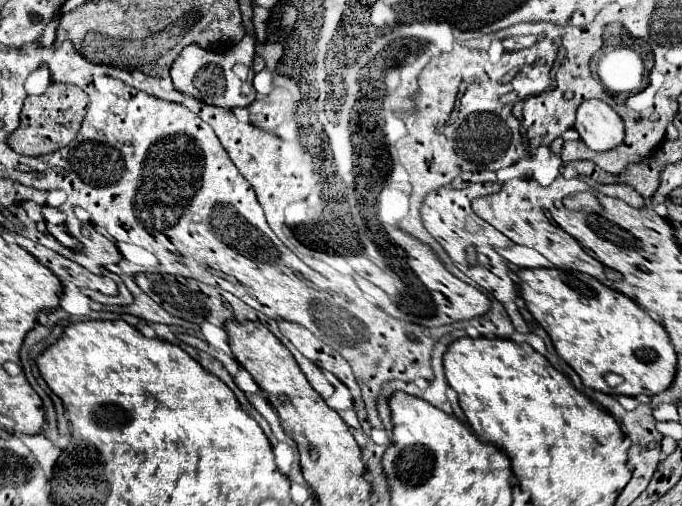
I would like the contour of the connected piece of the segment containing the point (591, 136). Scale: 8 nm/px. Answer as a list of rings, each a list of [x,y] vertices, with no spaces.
[[[586,100],[578,108],[574,128],[590,150],[608,152],[624,142],[622,118],[602,100]]]

